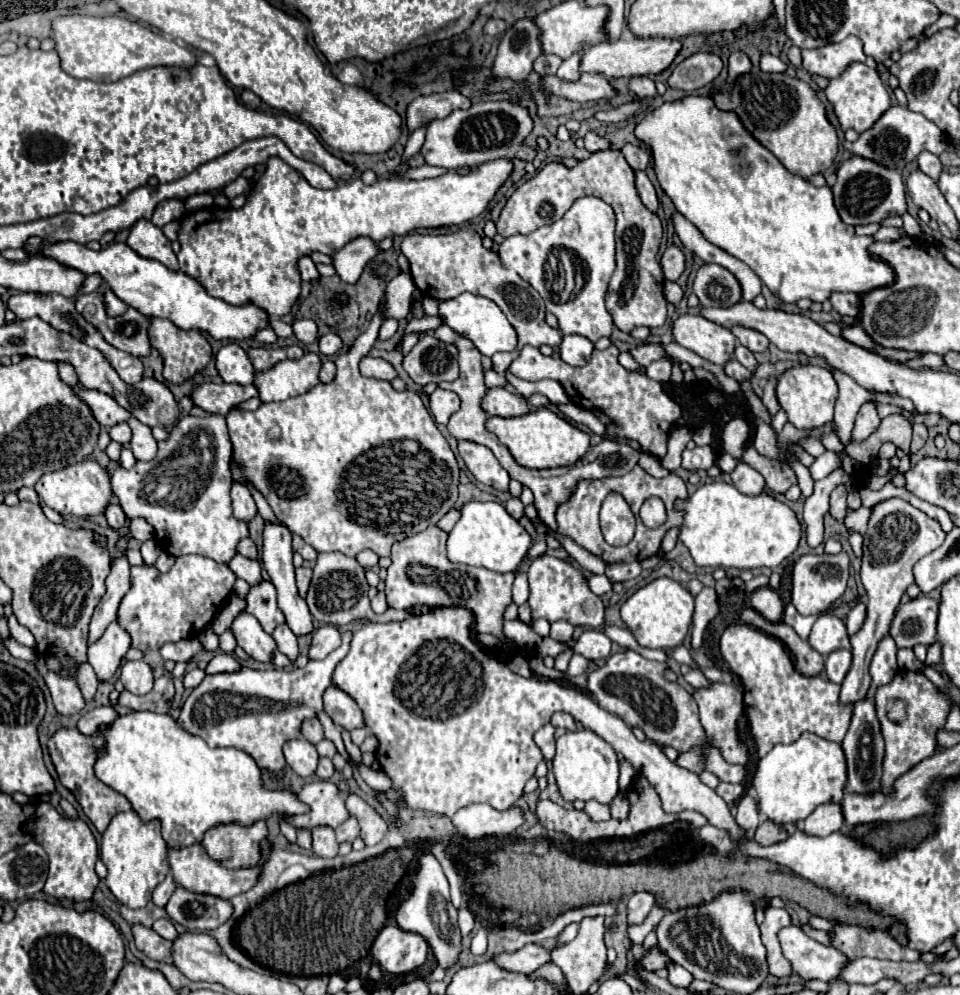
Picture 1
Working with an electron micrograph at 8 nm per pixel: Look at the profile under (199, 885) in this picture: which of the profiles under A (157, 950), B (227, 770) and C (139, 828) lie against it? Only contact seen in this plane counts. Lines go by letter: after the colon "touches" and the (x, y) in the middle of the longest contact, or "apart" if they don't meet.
A: apart
B: touches (185, 847)
C: touches (168, 861)

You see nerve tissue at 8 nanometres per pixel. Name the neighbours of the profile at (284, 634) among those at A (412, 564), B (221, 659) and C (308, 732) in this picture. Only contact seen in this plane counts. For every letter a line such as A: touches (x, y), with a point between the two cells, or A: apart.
A: apart
B: apart
C: apart

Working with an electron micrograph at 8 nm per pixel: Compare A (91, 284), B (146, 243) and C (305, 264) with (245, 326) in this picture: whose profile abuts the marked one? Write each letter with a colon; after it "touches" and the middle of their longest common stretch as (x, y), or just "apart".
A: touches (98, 274)
B: touches (149, 258)
C: apart

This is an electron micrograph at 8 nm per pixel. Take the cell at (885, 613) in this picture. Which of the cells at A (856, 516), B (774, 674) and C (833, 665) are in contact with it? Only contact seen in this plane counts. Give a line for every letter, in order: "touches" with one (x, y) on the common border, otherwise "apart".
A: touches (868, 520)
B: touches (839, 700)
C: touches (849, 668)

